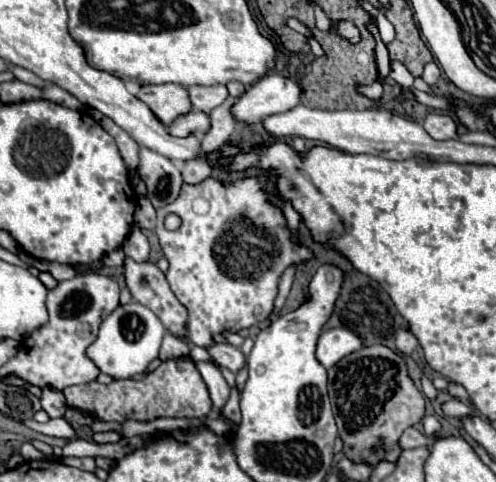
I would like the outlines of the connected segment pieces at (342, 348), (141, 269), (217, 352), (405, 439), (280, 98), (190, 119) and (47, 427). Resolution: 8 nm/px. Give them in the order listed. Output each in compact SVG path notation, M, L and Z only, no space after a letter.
M328 329L318 339L316 357L328 369L328 367L336 365L342 357L346 357L348 353L354 353L360 347L364 347L364 339L358 337L354 331L350 331L350 329Z
M126 257L124 261L126 285L132 297L152 309L164 327L172 335L184 337L186 333L186 309L176 301L174 293L168 287L164 273L154 263L136 263Z
M214 343L214 345L208 347L208 353L216 359L218 365L228 367L234 373L246 363L242 351L238 347L234 347L234 345L230 345L230 343Z
M410 427L410 429L406 429L406 431L402 433L400 445L402 445L402 449L414 449L414 447L426 445L426 437L424 437L420 431L416 431L414 427Z
M268 73L248 87L248 91L234 103L232 115L242 123L258 123L268 115L284 113L300 105L300 83L292 77Z
M188 111L174 119L174 123L168 127L168 133L174 137L188 137L198 133L208 133L212 127L210 115L204 111Z
M28 419L28 421L20 421L22 425L30 427L32 431L38 431L38 433L44 433L44 435L52 435L52 437L64 437L64 439L74 439L76 433L74 429L68 425L66 419L50 419L48 423L36 423L34 419Z

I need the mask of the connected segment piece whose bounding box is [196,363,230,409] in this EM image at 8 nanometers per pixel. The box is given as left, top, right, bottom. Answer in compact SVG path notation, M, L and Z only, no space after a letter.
M196 363L202 379L206 381L208 385L208 391L210 391L210 397L212 397L212 403L214 403L214 409L222 409L230 397L230 387L226 383L226 379L222 377L220 369L212 363Z

